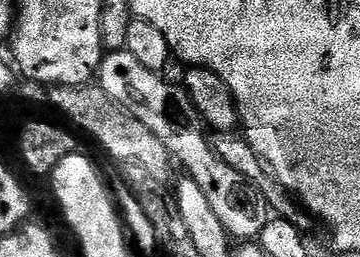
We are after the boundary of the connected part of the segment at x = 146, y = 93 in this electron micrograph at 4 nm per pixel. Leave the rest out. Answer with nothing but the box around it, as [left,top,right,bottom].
[97,48,271,241]

